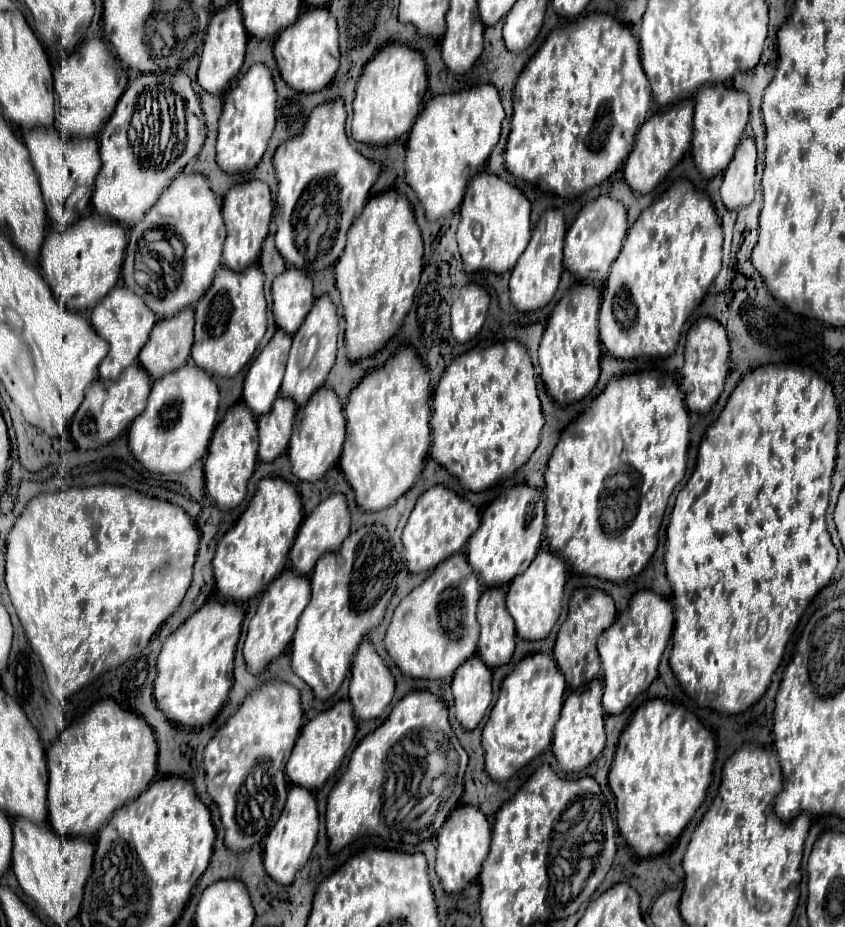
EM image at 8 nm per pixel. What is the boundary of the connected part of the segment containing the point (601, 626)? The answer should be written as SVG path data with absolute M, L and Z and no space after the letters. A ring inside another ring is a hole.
M582 588L574 592L574 596L570 598L568 618L560 626L554 646L554 660L560 672L564 674L568 688L578 690L580 686L600 678L600 658L596 650L596 640L604 630L612 626L614 620L616 620L616 606L606 592L596 588Z

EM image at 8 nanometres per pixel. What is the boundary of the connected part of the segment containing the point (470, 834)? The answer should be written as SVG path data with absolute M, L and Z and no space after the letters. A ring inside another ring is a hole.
M458 806L452 810L450 818L438 832L438 852L436 852L436 874L446 894L462 892L480 874L482 862L490 848L490 822L474 806Z

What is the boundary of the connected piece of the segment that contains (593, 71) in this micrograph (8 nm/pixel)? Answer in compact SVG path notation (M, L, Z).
M590 14L562 28L554 28L542 48L522 70L514 88L514 116L504 152L512 176L574 200L582 192L600 186L618 172L628 158L636 132L648 120L650 86L642 70L638 42L632 32L608 14Z

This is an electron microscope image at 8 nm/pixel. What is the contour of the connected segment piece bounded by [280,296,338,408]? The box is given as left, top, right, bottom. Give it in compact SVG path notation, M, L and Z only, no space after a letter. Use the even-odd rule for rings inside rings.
M320 296L310 314L306 316L302 328L294 334L292 338L292 350L290 350L290 358L288 358L288 366L286 366L286 374L284 374L284 382L282 382L282 390L280 394L294 400L294 404L300 408L304 406L310 396L324 386L328 372L334 366L336 360L336 340L338 340L338 316L336 316L336 308L332 304L332 300L328 296ZM310 338L316 338L316 348L306 348Z

